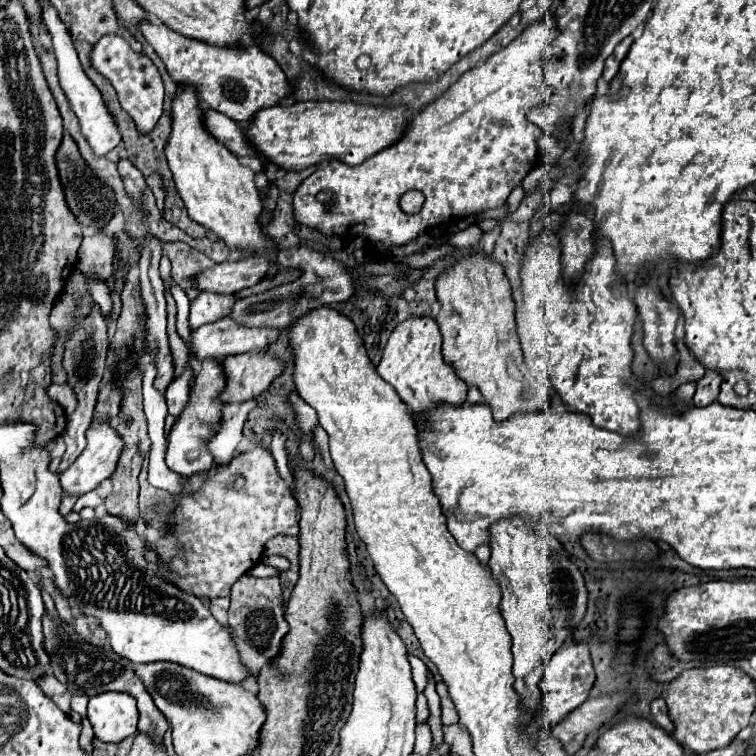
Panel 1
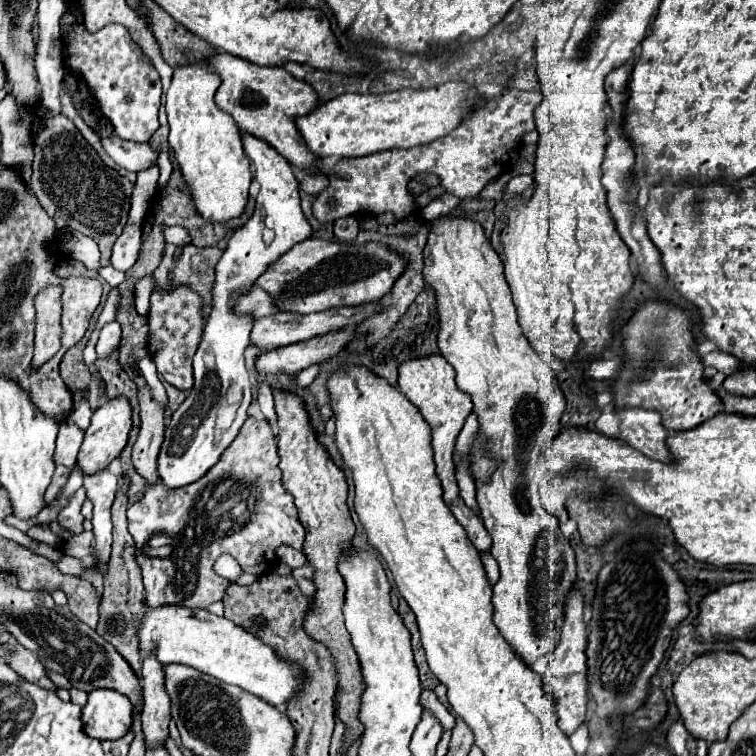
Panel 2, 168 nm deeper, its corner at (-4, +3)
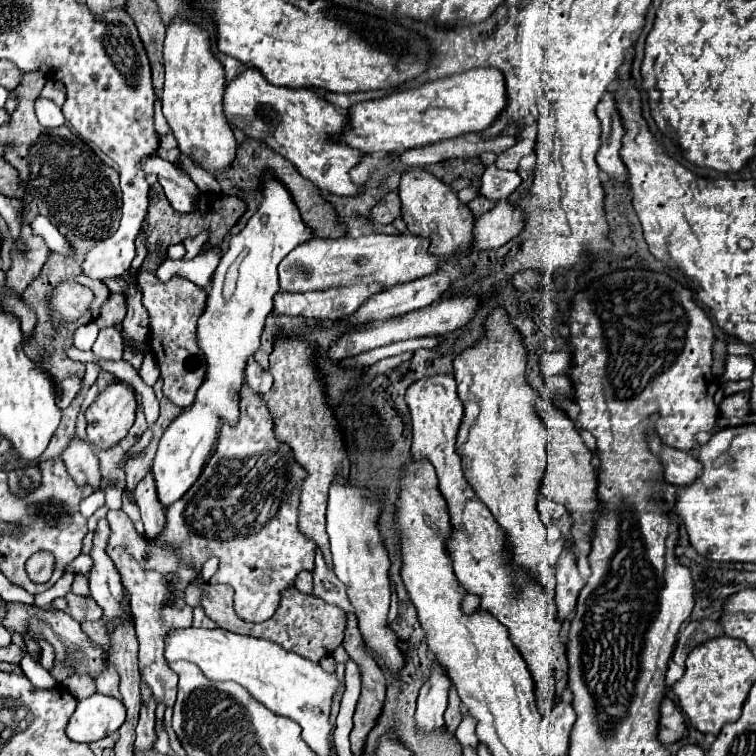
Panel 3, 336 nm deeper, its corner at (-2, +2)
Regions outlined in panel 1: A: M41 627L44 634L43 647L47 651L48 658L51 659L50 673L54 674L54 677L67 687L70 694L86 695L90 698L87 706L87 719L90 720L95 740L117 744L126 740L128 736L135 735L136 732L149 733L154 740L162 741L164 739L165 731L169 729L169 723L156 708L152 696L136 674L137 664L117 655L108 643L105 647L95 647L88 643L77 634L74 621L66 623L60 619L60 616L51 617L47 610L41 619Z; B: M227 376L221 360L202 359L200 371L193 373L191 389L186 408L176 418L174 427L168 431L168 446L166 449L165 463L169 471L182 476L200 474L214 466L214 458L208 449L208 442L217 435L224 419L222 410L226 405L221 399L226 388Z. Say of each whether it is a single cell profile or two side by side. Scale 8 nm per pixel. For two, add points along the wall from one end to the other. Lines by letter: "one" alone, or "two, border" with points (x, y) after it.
A: two, border (89, 697), (105, 690), (116, 690), (131, 694), (135, 699), (138, 711), (137, 731)
B: one

